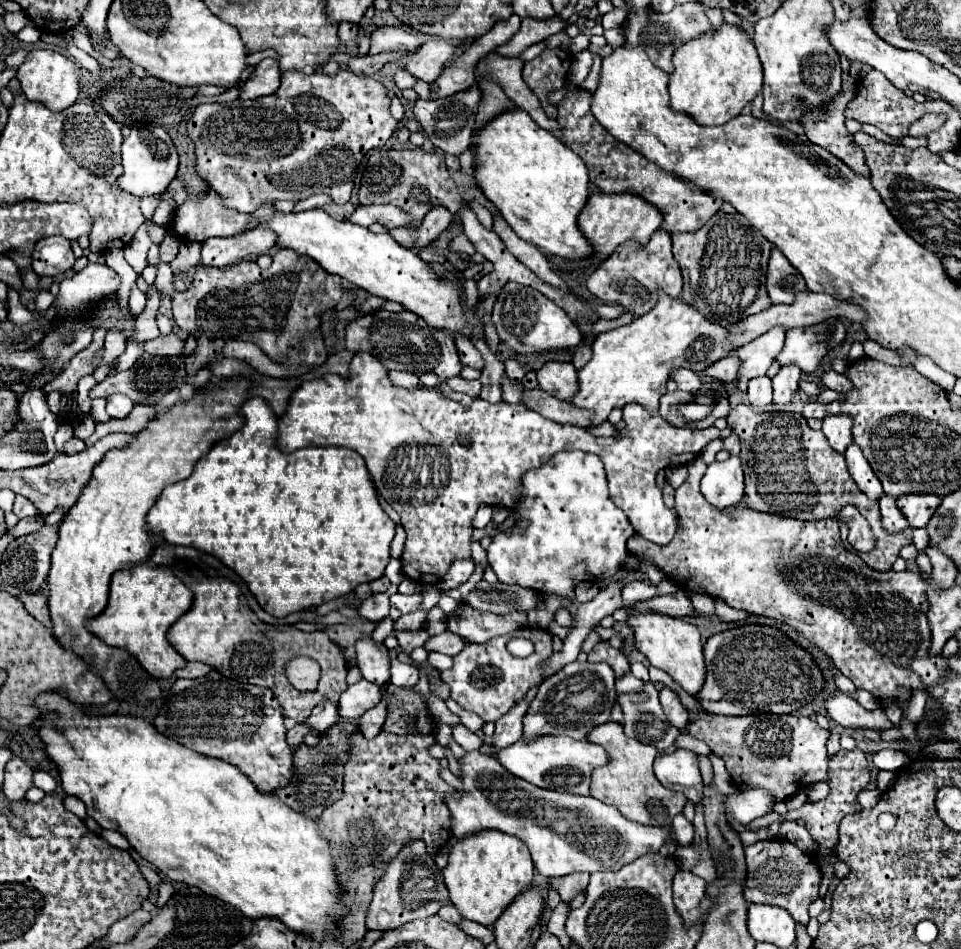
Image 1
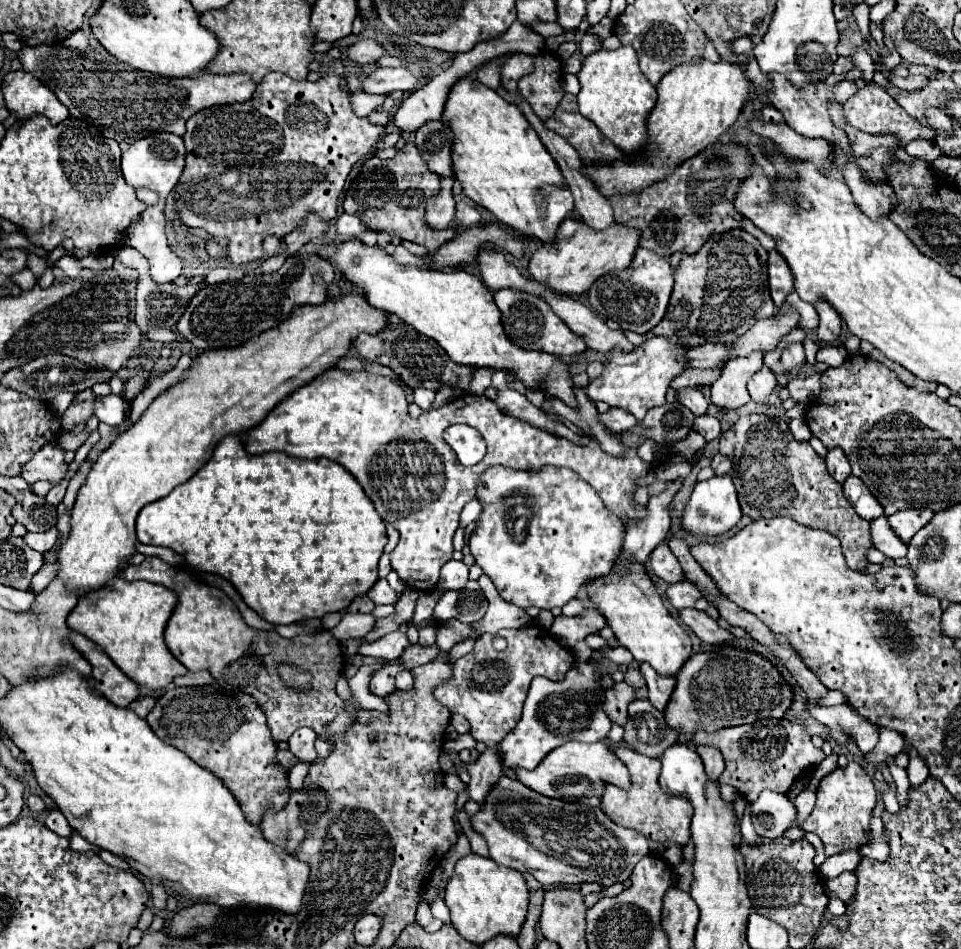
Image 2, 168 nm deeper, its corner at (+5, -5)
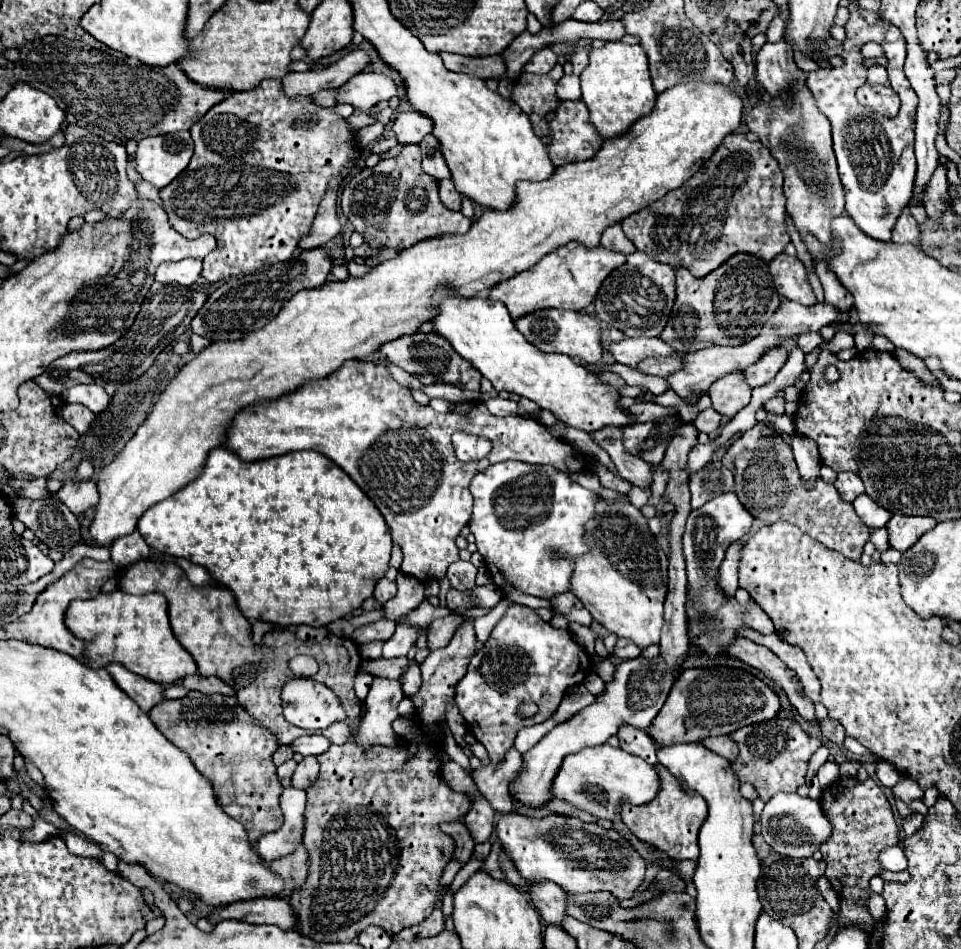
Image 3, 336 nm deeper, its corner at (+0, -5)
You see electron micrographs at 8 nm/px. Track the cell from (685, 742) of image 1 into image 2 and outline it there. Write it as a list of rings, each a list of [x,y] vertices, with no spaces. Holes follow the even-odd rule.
[[[625,745],[611,747],[611,751],[629,769],[631,787],[629,789],[619,789],[619,787],[607,783],[605,789],[603,789],[603,797],[601,797],[603,813],[621,827],[641,831],[651,841],[657,841],[657,843],[675,841],[675,843],[685,845],[689,841],[689,823],[691,823],[693,807],[689,807],[687,799],[673,797],[673,795],[667,795],[667,793],[661,791],[661,787],[657,783],[657,777],[659,777],[659,771],[661,771],[661,761],[643,757],[637,751],[625,747]]]

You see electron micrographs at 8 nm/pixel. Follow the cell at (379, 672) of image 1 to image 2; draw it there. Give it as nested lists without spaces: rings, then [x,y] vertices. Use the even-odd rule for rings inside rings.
[[[399,661],[387,663],[385,667],[377,669],[377,671],[371,675],[369,689],[371,689],[375,695],[379,695],[379,697],[385,697],[385,695],[393,693],[393,691],[395,691],[393,679],[395,679],[395,675],[397,675],[399,671],[403,671],[403,669],[405,669],[405,667],[403,667]]]

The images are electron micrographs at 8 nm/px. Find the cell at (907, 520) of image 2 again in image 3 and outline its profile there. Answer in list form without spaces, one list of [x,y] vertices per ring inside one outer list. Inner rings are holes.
[[[894,515],[886,529],[890,535],[890,547],[898,551],[910,549],[924,533],[928,533],[936,525],[934,519],[926,517],[908,517],[908,515]]]

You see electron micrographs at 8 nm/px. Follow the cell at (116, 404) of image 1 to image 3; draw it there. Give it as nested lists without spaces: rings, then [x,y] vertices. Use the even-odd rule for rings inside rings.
[[[74,385],[62,393],[62,399],[66,403],[80,403],[92,413],[104,411],[110,403],[110,395],[100,385]]]

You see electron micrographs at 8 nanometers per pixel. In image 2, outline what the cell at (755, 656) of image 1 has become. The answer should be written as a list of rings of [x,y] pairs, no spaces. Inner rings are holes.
[[[719,645],[713,651],[691,655],[677,673],[677,687],[665,707],[665,719],[671,727],[677,727],[679,733],[695,733],[699,729],[717,731],[757,719],[781,719],[791,703],[793,687],[787,685],[767,657],[749,649]]]

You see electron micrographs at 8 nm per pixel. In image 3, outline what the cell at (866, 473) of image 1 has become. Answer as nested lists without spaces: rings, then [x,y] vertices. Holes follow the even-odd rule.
[[[860,495],[852,505],[854,505],[858,517],[864,521],[864,525],[870,529],[884,527],[892,517],[884,507],[878,507],[868,495]]]

